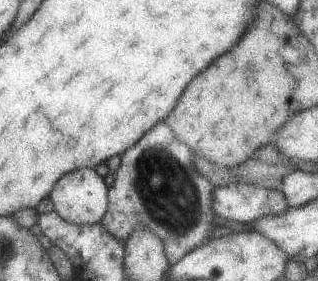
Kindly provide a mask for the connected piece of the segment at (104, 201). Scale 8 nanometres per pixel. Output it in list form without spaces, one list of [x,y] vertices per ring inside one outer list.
[[[78,169],[54,182],[48,199],[56,212],[65,222],[81,226],[99,223],[108,204],[109,179],[101,178],[94,169]]]

